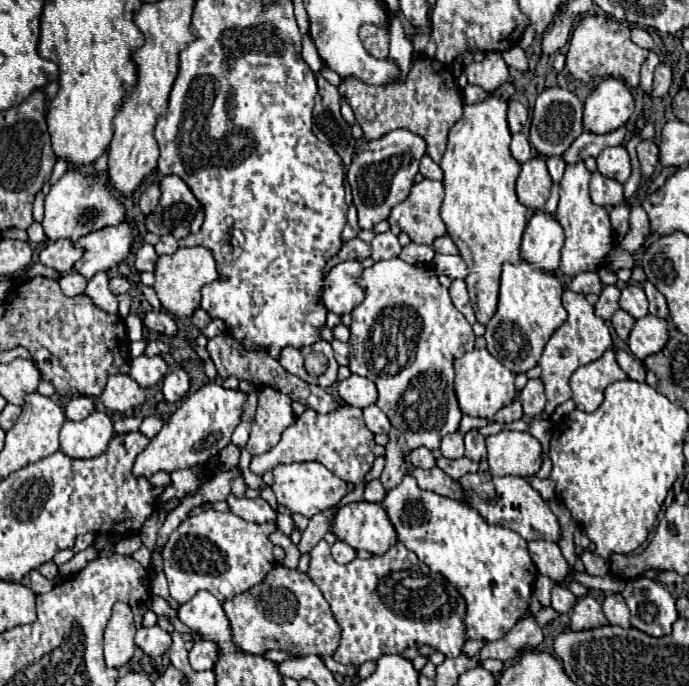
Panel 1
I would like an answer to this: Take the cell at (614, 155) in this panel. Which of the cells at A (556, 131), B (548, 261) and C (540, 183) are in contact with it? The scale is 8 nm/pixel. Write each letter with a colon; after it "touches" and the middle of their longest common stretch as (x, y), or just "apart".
A: apart
B: apart
C: apart

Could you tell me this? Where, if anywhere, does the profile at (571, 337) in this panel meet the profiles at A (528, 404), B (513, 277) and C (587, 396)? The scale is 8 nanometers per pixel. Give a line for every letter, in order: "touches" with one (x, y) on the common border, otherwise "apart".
A: touches (543, 389)
B: touches (553, 332)
C: touches (582, 366)

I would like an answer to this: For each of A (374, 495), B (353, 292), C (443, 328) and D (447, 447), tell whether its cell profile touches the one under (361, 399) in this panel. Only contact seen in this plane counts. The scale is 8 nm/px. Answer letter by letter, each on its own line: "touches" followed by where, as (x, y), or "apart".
A: apart
B: apart
C: touches (372, 382)
D: apart

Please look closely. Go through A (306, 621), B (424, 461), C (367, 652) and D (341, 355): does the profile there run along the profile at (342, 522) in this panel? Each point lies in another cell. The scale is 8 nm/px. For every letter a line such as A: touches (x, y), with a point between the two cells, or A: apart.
A: apart
B: apart
C: touches (386, 551)
D: apart

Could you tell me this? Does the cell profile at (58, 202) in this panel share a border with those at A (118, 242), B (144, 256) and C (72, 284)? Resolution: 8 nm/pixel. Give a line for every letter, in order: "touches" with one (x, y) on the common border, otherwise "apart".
A: touches (101, 228)
B: apart
C: apart

